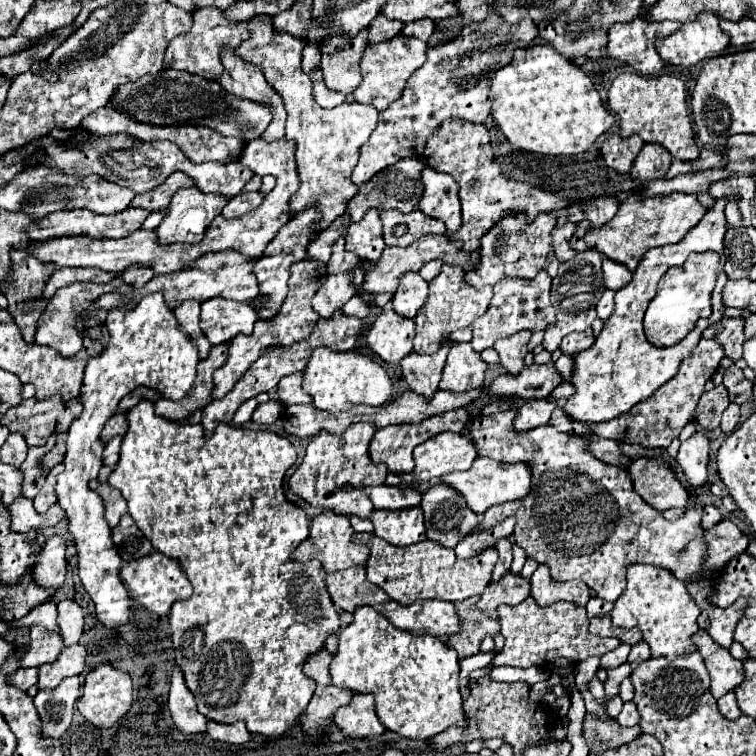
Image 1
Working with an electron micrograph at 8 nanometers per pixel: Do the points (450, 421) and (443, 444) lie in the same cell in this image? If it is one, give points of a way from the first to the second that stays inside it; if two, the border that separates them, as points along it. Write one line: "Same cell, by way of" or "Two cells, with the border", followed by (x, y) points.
Two cells, with the border (412, 472), (415, 467), (413, 452), (415, 448), (418, 448), (418, 445), (446, 431), (454, 433), (464, 432)

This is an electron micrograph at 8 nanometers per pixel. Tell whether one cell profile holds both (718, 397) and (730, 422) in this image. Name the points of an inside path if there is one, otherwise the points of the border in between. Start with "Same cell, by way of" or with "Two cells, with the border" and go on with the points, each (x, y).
Two cells, with the border (720, 427), (722, 413), (724, 413), (724, 411), (730, 406), (731, 402)

